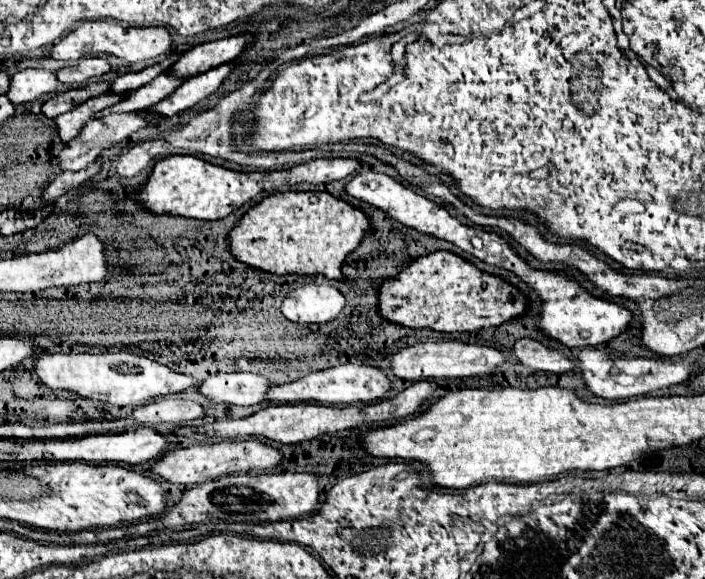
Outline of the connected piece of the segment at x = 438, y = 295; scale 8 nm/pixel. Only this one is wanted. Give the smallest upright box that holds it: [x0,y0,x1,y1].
[377,251,527,333]

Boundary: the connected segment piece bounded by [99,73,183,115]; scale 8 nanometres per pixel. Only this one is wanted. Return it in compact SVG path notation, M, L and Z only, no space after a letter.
M161 73L159 77L155 77L153 81L149 81L147 85L131 91L125 99L121 99L117 105L103 109L99 115L111 115L111 113L131 113L131 111L141 111L145 107L151 107L155 103L159 103L161 99L165 99L167 95L171 95L171 91L175 91L175 87L179 87L183 83L183 79L175 79L167 73Z

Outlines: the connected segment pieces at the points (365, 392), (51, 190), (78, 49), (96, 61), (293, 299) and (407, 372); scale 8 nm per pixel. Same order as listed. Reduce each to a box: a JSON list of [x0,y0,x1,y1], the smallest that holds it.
[[263,363,391,405],[41,159,101,203],[51,21,171,61],[55,57,111,85],[281,285,345,324],[391,341,505,381]]

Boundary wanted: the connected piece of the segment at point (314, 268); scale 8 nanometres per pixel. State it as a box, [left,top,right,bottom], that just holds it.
[227,191,369,281]

